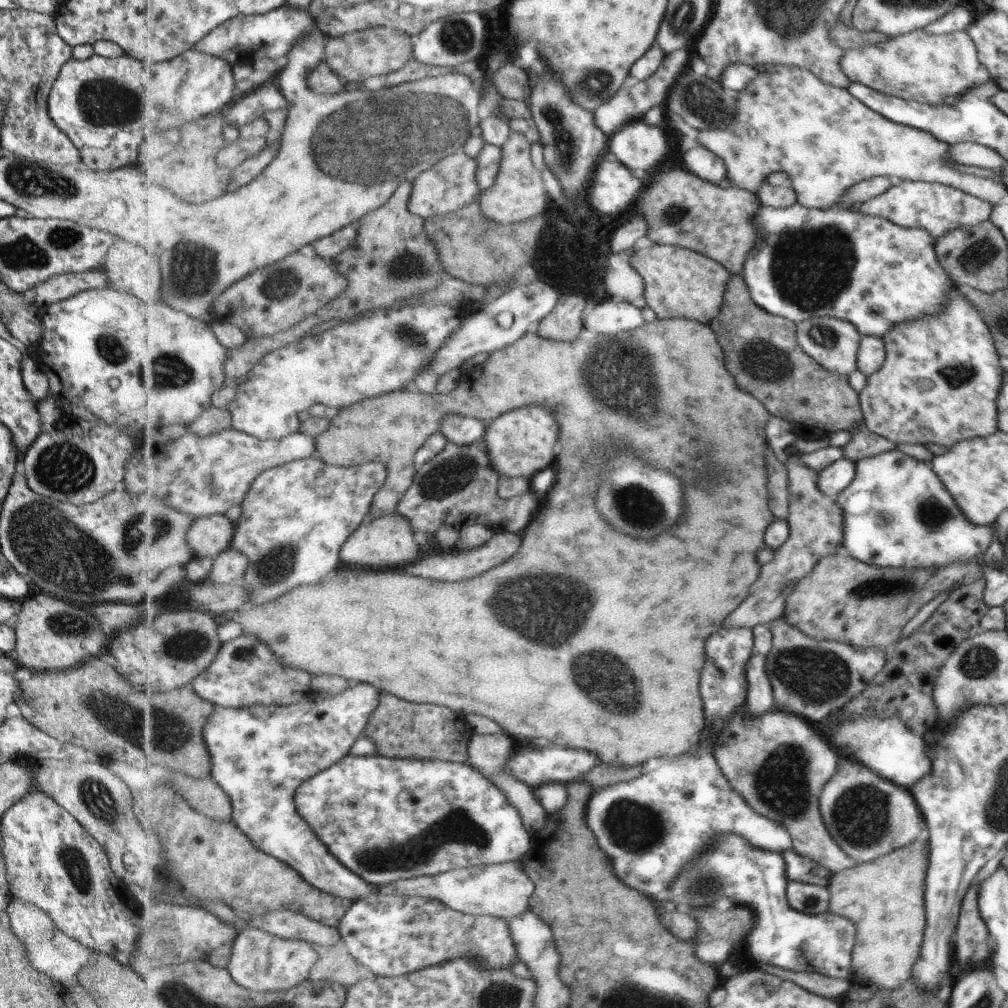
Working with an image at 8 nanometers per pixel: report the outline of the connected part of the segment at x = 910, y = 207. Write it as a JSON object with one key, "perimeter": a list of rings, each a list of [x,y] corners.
{"perimeter":[[[904,181],[899,186],[891,186],[883,195],[864,201],[857,207],[866,215],[883,217],[904,227],[919,227],[930,232],[934,238],[939,238],[949,230],[959,226],[973,226],[989,218],[991,206],[979,197],[971,196],[959,189],[939,183],[924,183],[923,181]]]}

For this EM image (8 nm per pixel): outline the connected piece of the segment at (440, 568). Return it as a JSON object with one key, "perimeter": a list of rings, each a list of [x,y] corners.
{"perimeter":[[[495,531],[493,538],[479,548],[471,550],[459,550],[455,548],[455,552],[441,552],[441,554],[429,554],[429,556],[421,556],[421,560],[409,563],[403,568],[405,574],[413,574],[413,576],[423,576],[423,578],[431,578],[431,580],[465,580],[465,578],[475,578],[477,574],[483,574],[487,570],[491,570],[491,566],[499,566],[503,562],[507,562],[509,558],[513,558],[515,553],[522,547],[523,534],[509,531]]]}

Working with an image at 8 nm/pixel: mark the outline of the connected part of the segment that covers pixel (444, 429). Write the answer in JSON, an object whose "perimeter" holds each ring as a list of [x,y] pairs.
{"perimeter":[[[451,415],[442,422],[440,432],[449,443],[466,447],[474,442],[483,441],[486,428],[487,424],[476,418]]]}

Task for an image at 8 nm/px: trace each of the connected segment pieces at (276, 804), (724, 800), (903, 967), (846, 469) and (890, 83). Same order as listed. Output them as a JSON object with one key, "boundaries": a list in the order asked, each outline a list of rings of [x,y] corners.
{"boundaries":[[[[358,683],[339,694],[316,693],[313,698],[301,699],[288,705],[251,705],[250,707],[222,707],[216,705],[203,727],[203,738],[212,758],[214,781],[231,797],[234,814],[233,822],[251,842],[263,852],[274,856],[297,870],[302,877],[336,897],[362,902],[377,895],[377,886],[363,880],[337,857],[328,851],[324,842],[316,835],[311,825],[298,813],[295,804],[298,788],[321,771],[331,768],[351,754],[357,739],[365,734],[370,718],[380,705],[381,691],[371,683]]],[[[711,742],[703,744],[699,752],[679,756],[671,764],[643,774],[637,780],[619,782],[599,790],[599,794],[589,800],[589,808],[586,810],[587,822],[591,824],[599,846],[610,856],[614,873],[633,890],[648,897],[667,890],[681,870],[700,859],[700,854],[706,853],[706,848],[716,837],[715,834],[739,832],[747,836],[755,846],[773,852],[783,853],[794,848],[794,840],[787,825],[755,812],[749,802],[729,784],[727,776],[721,772],[715,760]]],[[[924,837],[872,861],[857,862],[846,871],[828,878],[825,886],[830,895],[828,911],[848,918],[854,924],[850,954],[853,985],[896,989],[911,974],[925,937],[924,876],[927,859]]],[[[845,456],[840,459],[834,460],[831,464],[824,466],[821,470],[816,473],[816,485],[817,488],[829,498],[836,498],[836,494],[841,492],[851,481],[854,475],[854,463],[845,458]]],[[[917,29],[893,35],[877,46],[864,45],[843,51],[841,69],[849,82],[858,82],[906,101],[936,105],[945,98],[959,98],[993,77],[979,60],[977,46],[963,31],[934,35]]]]}

